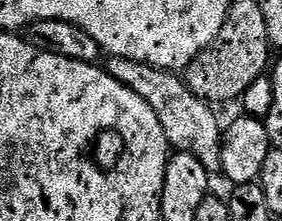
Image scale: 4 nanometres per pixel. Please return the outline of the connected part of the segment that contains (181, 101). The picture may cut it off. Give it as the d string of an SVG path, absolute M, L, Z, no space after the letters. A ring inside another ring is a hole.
M111 57L109 61L104 66L106 73L111 74L117 82L124 84L132 92L136 92L136 96L140 96L140 100L144 100L148 108L156 112L156 120L160 120L160 128L164 128L167 143L175 151L196 156L196 160L200 160L207 171L217 171L218 149L223 131L220 126L218 130L218 118L210 111L213 109L196 97L177 73L157 70L155 66L127 58Z

